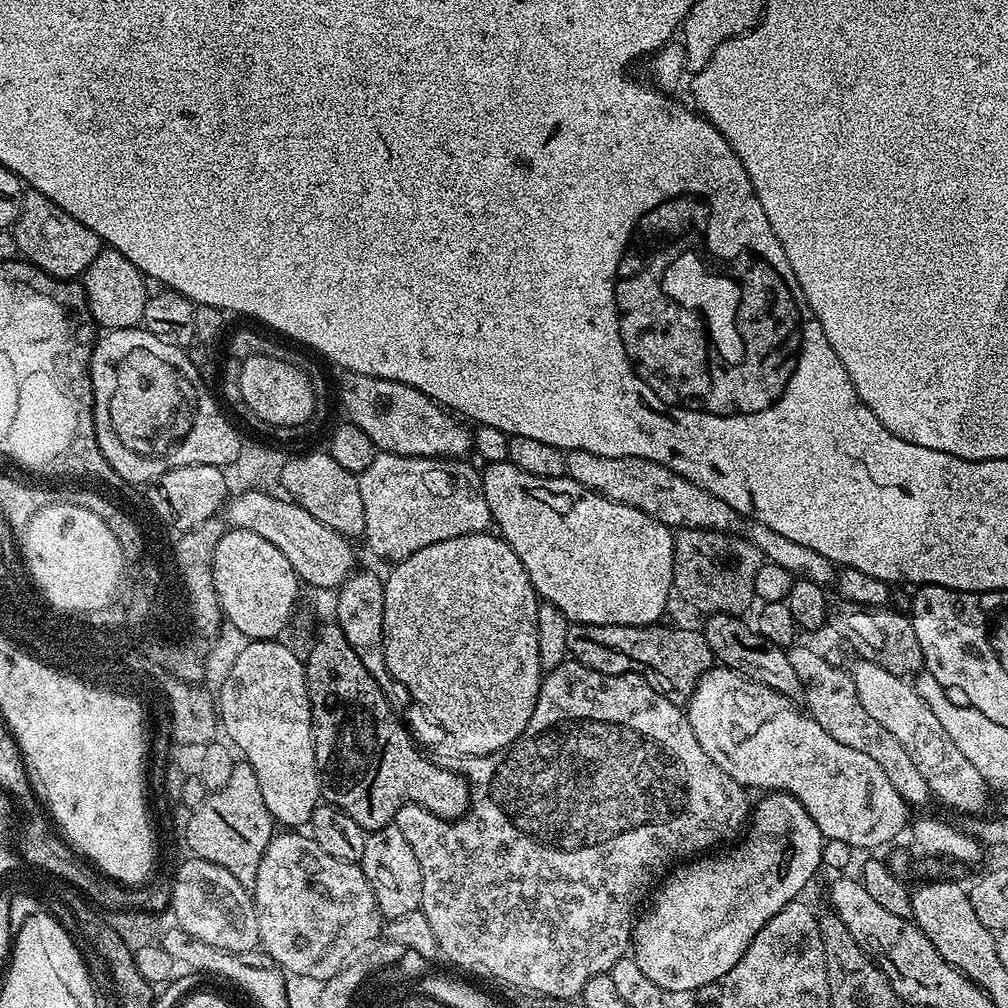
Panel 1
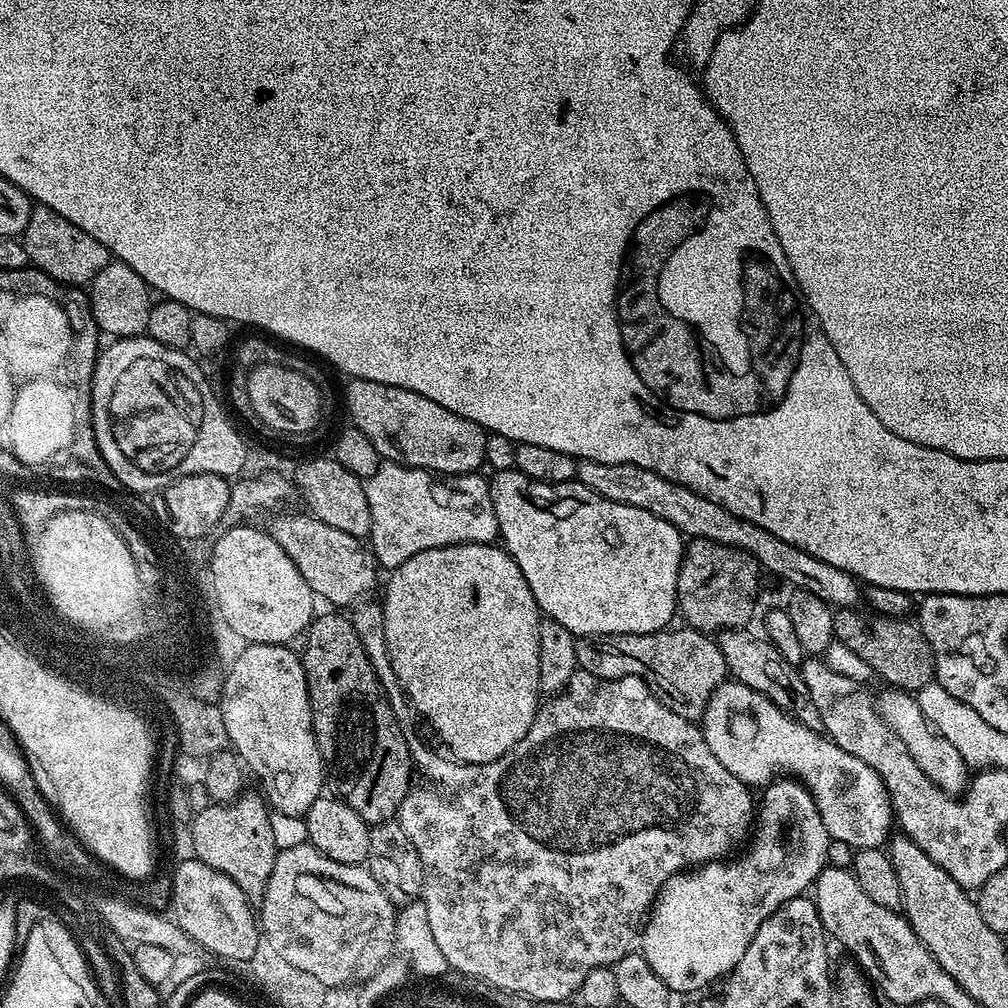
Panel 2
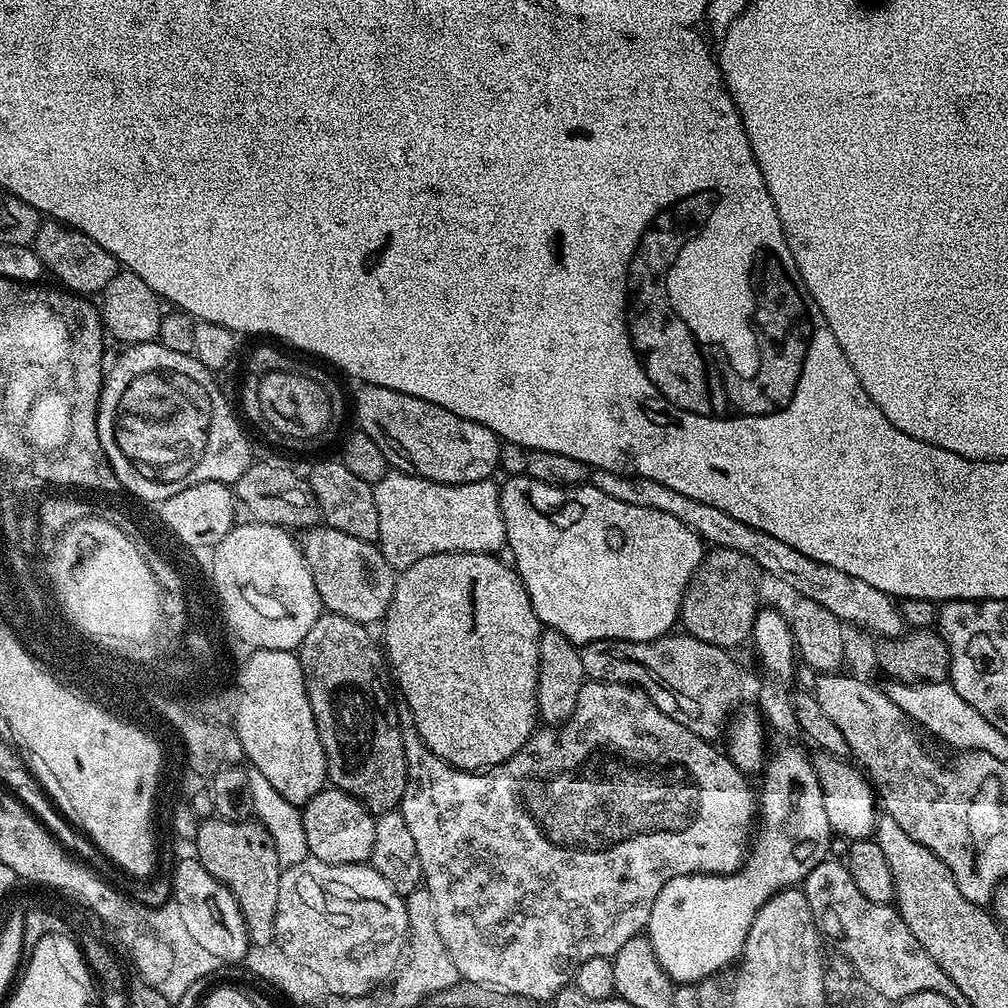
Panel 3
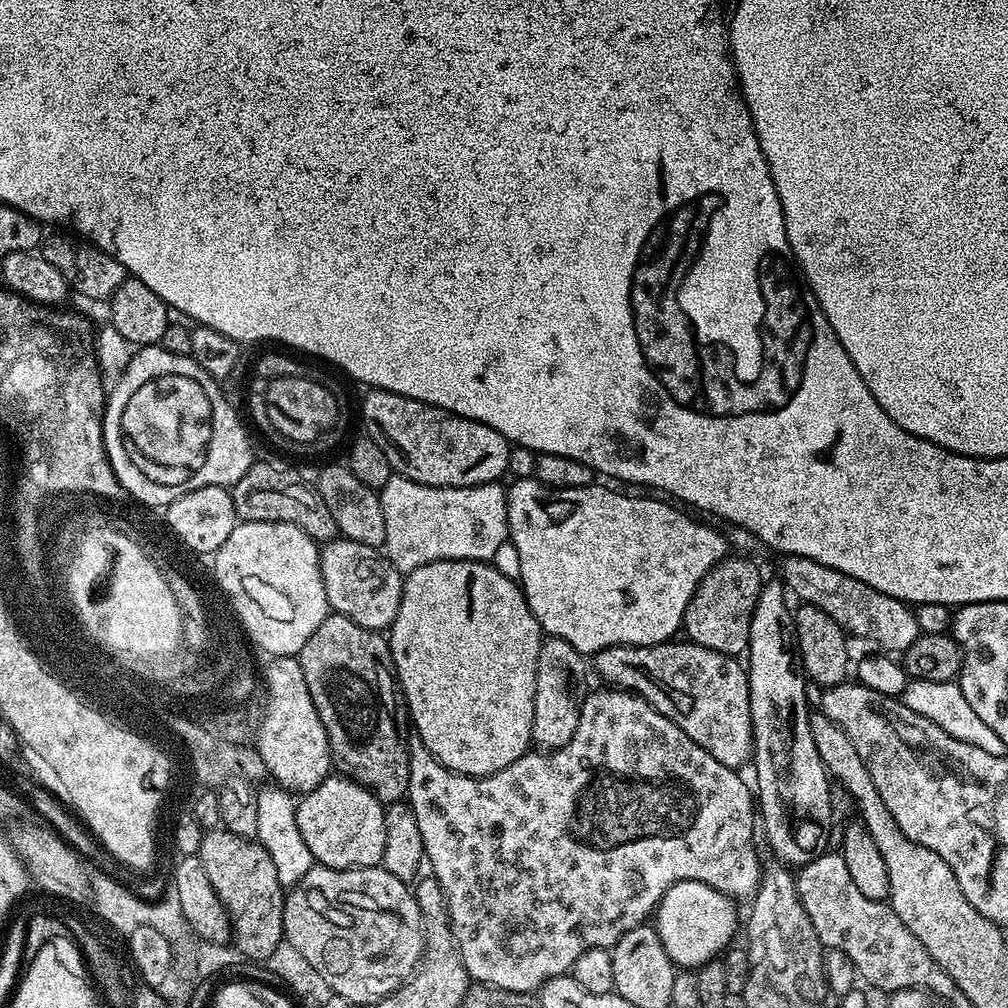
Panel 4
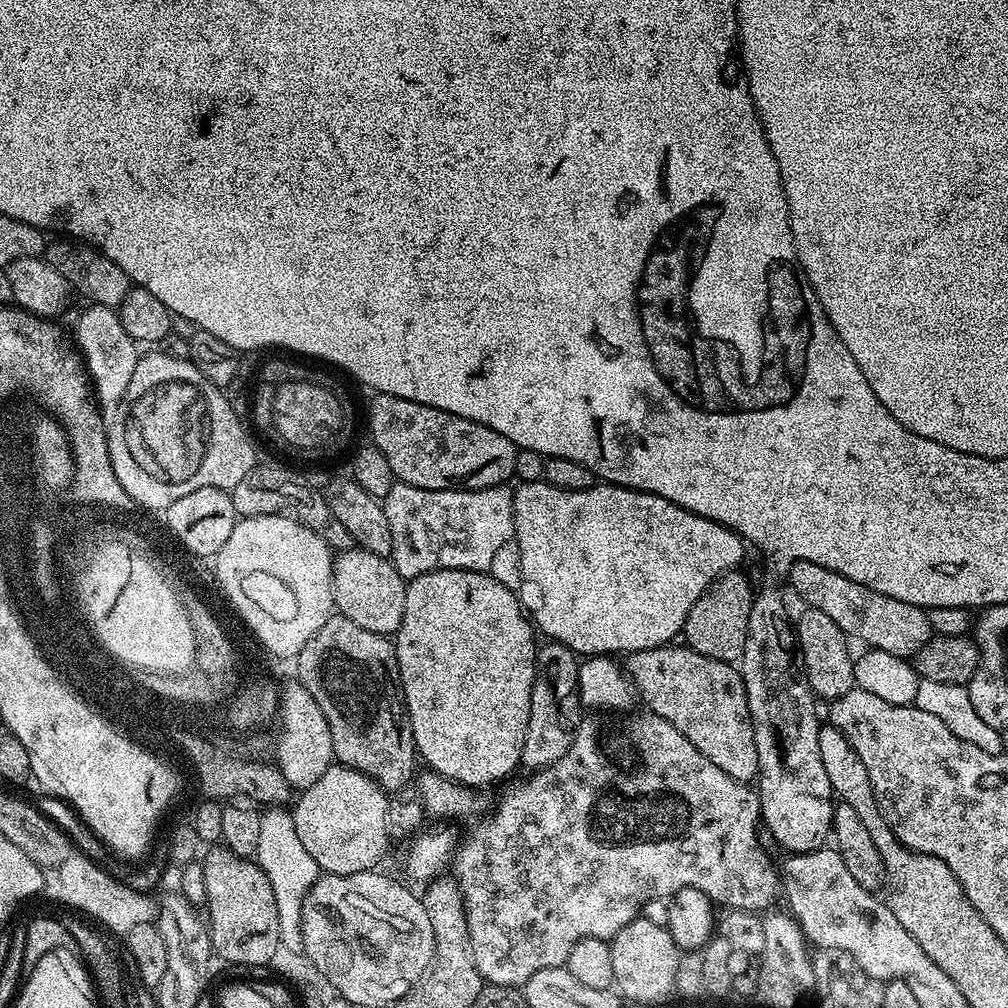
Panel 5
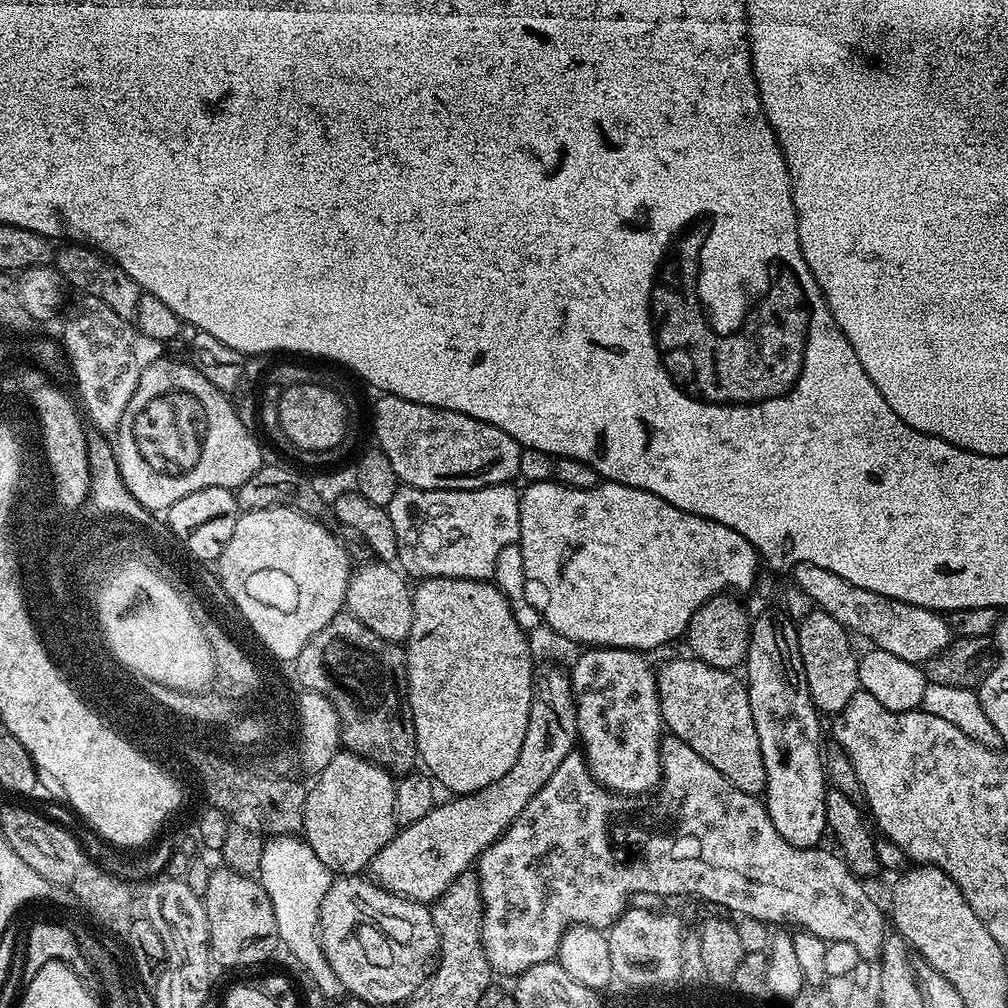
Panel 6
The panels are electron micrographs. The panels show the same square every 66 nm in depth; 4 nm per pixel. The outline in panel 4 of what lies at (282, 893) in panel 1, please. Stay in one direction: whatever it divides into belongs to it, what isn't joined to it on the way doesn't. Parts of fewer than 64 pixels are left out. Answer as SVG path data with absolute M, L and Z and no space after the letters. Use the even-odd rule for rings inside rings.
M313 866L300 881L287 889L284 897L284 940L290 946L294 946L294 950L298 950L298 954L302 954L302 958L306 958L306 962L310 962L310 966L314 966L314 970L318 970L318 974L322 974L322 978L326 978L326 982L335 995L342 997L343 1000L354 1002L358 1006L370 1006L374 1002L386 998L392 992L398 991L402 985L412 979L424 955L424 919L413 889L405 881L394 878L394 874L390 874L383 866L374 868Z

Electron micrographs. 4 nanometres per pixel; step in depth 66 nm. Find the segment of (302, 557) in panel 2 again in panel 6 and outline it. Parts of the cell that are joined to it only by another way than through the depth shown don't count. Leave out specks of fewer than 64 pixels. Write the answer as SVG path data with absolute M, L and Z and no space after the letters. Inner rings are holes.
M391 563L361 564L348 577L348 589L344 599L347 611L354 618L358 618L358 622L370 626L370 630L374 630L378 638L388 640L391 644L407 641L414 618L413 589L410 584L408 588L407 582L409 583L405 573Z

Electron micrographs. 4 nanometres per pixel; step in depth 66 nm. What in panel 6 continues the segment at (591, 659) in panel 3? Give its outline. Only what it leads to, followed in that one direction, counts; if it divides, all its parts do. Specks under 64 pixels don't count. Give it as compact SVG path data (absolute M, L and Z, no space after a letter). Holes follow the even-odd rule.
M687 659L672 660L658 672L660 714L667 731L686 742L694 754L706 758L738 790L759 797L767 789L768 779L745 681L739 680L735 671Z

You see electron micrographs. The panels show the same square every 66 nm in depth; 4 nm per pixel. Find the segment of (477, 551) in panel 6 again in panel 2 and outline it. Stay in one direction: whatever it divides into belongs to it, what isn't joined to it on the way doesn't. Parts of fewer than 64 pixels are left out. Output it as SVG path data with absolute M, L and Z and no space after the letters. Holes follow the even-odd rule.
M382 462L374 474L364 481L366 502L370 506L372 535L370 551L381 569L391 570L402 566L406 558L422 554L422 550L434 550L451 544L491 544L500 535L498 518L492 505L492 490L480 472L467 472L464 476L442 476L411 468L405 464Z

